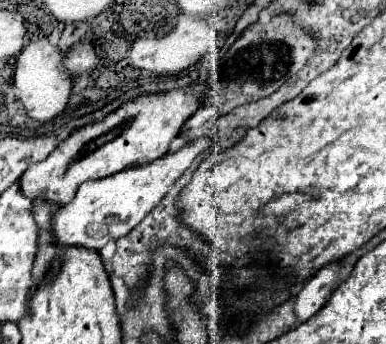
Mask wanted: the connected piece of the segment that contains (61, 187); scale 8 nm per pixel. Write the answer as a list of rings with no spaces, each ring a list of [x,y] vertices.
[[[199,83],[187,89],[165,91],[161,95],[145,95],[125,103],[111,113],[109,119],[73,131],[45,161],[27,167],[19,179],[21,193],[31,201],[45,199],[53,205],[67,205],[75,197],[81,183],[115,175],[135,163],[147,165],[159,159],[169,151],[169,143],[179,135],[183,123],[197,111],[205,91],[207,85]]]

